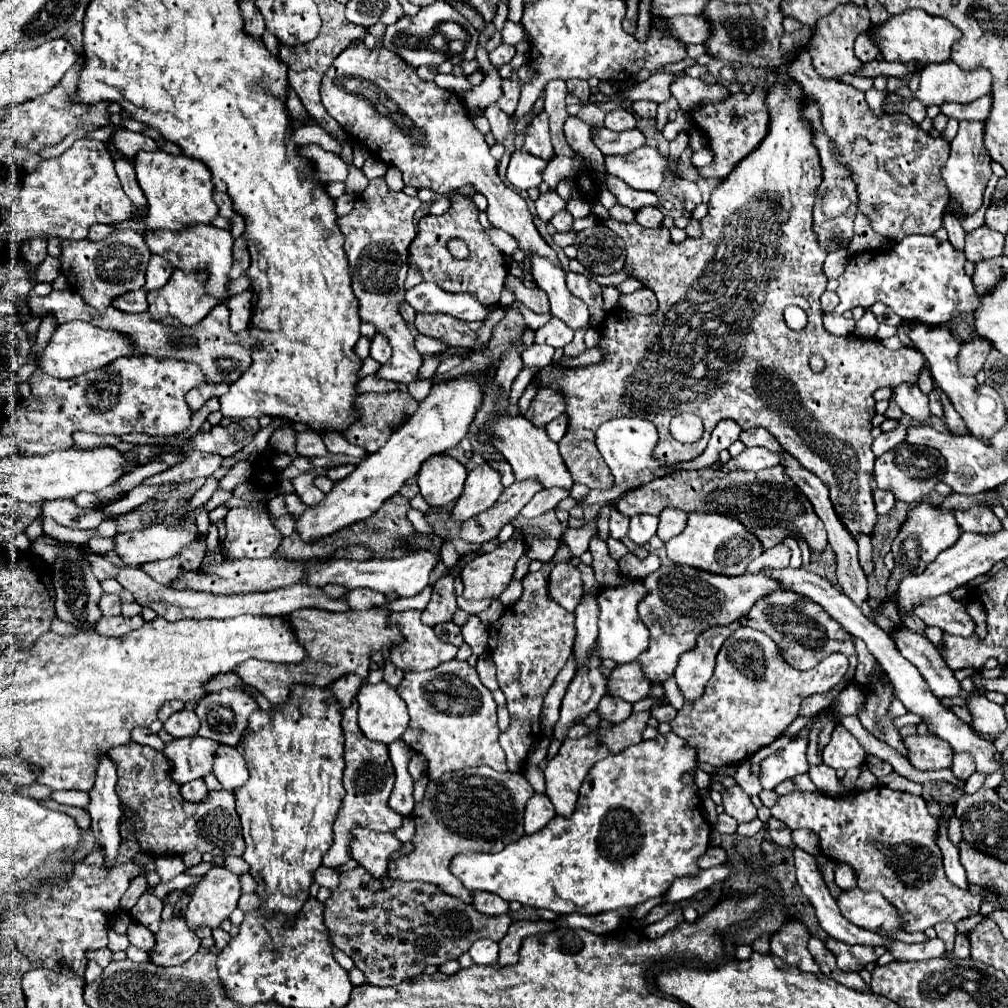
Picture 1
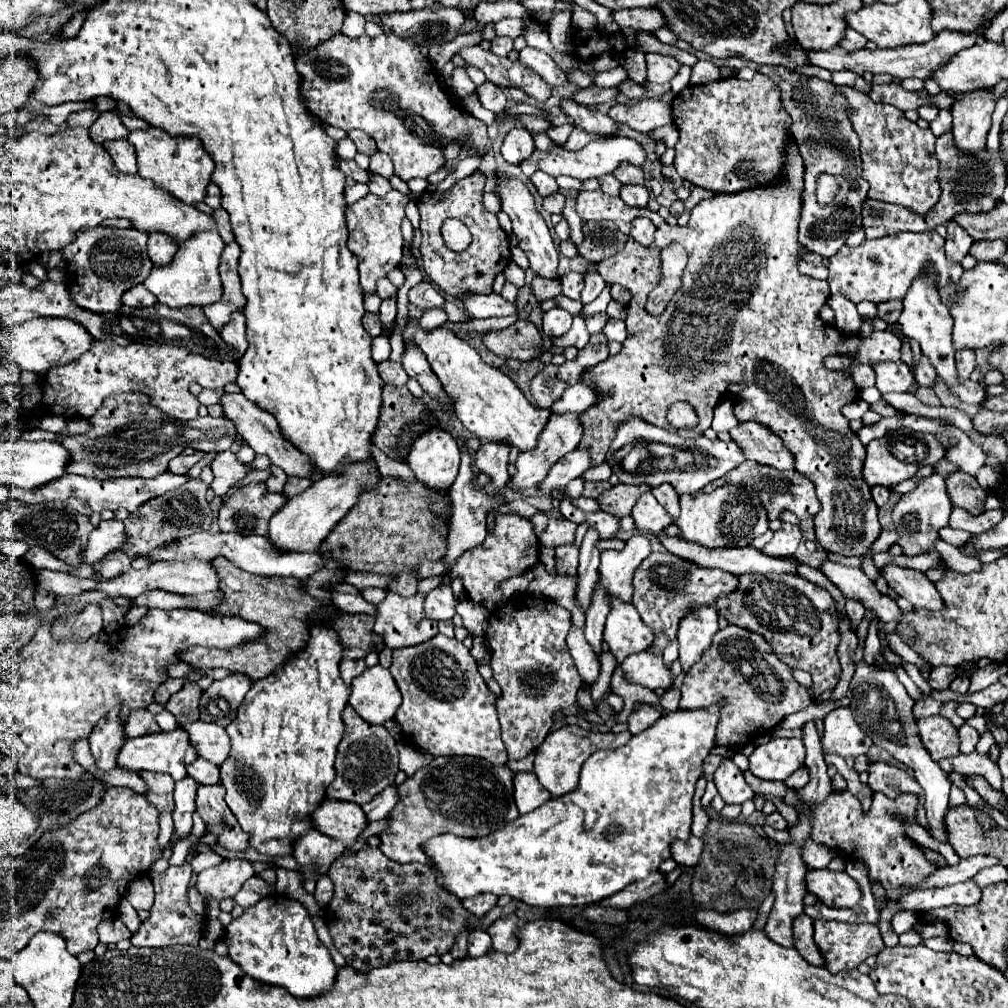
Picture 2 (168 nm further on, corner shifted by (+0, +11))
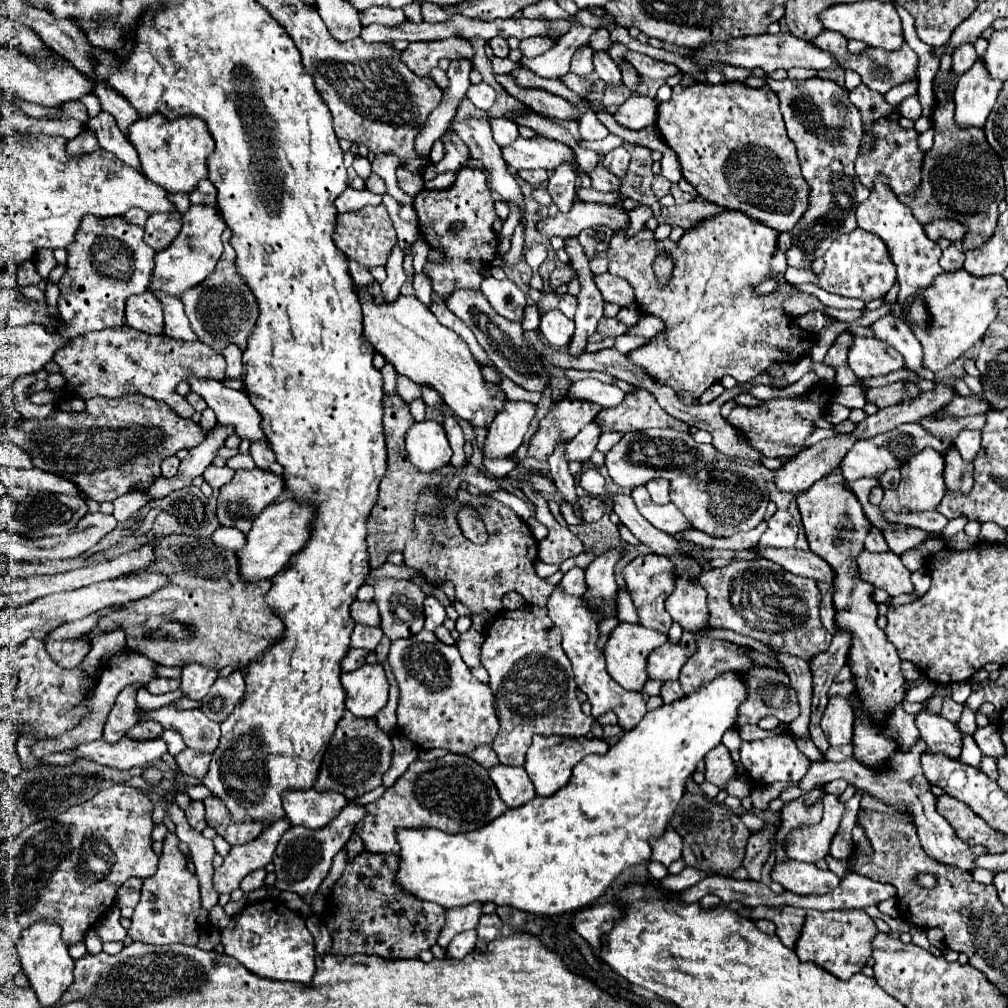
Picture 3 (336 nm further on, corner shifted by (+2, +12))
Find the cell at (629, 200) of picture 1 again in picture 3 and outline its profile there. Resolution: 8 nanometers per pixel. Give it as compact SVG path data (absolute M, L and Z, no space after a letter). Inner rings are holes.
M619 146L619 148L615 148L615 150L611 150L609 154L605 154L603 156L603 166L605 166L605 170L609 170L611 174L615 174L615 176L625 176L625 172L627 172L627 168L629 168L629 152L623 148L623 146Z

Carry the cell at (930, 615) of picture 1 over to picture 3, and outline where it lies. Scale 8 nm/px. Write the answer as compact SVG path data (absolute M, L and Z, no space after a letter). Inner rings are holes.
M863 550L857 558L859 574L861 578L867 578L875 588L881 588L889 592L889 596L901 596L911 594L911 572L905 568L901 558L893 552L885 554L873 554Z

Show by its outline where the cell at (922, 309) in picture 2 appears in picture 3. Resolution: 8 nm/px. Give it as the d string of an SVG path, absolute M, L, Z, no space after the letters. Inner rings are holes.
M877 178L877 186L871 192L871 196L857 206L857 224L859 228L873 232L883 238L885 244L889 244L889 252L893 254L893 262L897 262L897 282L899 282L899 306L903 310L903 318L911 328L929 330L933 320L929 318L929 310L925 306L925 300L919 296L921 290L925 290L933 284L933 278L943 272L939 266L941 248L925 236L923 226L913 218L911 210L903 206L895 194L891 194L889 186L885 186L885 178ZM907 298L915 298L911 304Z

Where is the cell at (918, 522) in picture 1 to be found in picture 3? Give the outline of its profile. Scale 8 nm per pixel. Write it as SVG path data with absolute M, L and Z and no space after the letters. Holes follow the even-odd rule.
M933 448L911 456L901 466L901 484L897 488L899 504L907 512L935 512L945 496L943 456Z

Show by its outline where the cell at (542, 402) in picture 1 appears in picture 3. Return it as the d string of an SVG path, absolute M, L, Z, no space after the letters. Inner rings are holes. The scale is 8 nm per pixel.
M601 318L597 332L603 334L603 338L617 338L627 330L627 326L623 322L619 322L617 318Z

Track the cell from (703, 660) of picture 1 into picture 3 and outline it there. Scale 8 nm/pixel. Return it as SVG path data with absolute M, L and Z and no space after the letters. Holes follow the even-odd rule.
M683 572L677 578L673 594L667 598L665 608L675 622L681 624L685 632L697 634L709 628L709 610L707 610L707 592L699 582L687 582L689 572Z

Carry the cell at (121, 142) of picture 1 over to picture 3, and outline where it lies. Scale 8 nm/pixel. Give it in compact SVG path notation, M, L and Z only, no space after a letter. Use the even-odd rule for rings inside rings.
M83 130L77 138L73 138L67 146L69 154L77 156L77 154L87 154L87 152L93 152L99 148L99 142L97 142L97 136L93 130Z

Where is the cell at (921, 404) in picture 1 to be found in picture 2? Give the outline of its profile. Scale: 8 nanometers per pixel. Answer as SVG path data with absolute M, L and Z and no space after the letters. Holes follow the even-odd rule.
M877 363L873 367L875 371L875 387L881 393L891 393L891 391L899 391L905 393L913 383L913 371L903 363Z

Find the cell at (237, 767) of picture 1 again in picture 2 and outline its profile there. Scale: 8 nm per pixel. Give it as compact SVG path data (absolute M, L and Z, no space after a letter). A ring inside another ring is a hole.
M191 721L191 723L183 723L181 729L185 729L189 733L191 745L203 759L207 759L215 765L221 765L227 759L227 755L231 751L229 735L217 723Z

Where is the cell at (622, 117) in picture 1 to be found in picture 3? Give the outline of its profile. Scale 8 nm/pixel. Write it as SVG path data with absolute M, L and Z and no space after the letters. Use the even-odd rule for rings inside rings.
M629 96L613 114L615 120L631 130L641 130L645 126L655 126L657 122L657 102L647 96Z

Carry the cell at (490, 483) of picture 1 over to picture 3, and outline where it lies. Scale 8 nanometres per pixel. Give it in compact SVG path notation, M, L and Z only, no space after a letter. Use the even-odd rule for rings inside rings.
M511 402L503 414L497 414L493 426L489 426L483 456L485 458L509 458L523 442L527 426L535 414L531 402Z

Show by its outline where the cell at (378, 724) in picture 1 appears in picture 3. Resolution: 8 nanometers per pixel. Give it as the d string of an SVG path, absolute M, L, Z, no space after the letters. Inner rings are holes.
M365 664L365 666L357 668L355 672L341 674L341 682L343 682L343 688L347 690L345 706L357 718L375 718L389 702L389 680L387 680L385 668L381 664Z

